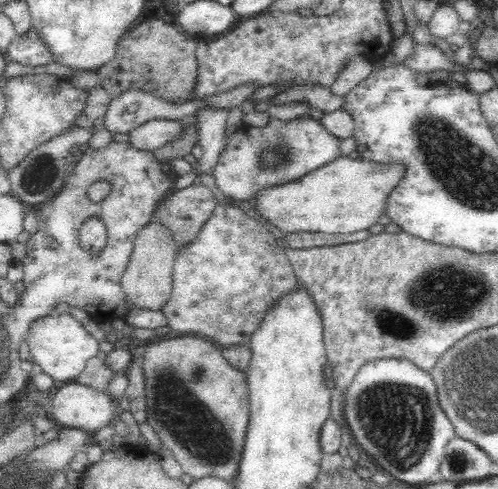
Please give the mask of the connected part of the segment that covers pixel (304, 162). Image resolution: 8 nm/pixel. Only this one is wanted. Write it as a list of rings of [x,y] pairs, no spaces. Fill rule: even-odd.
[[[307,115],[290,122],[271,119],[261,128],[241,125],[227,141],[212,174],[225,196],[251,202],[257,191],[293,182],[339,157],[341,140],[331,135],[321,125],[321,120],[313,120]]]

